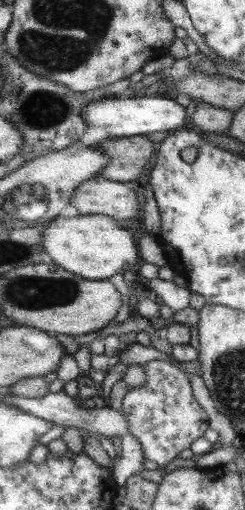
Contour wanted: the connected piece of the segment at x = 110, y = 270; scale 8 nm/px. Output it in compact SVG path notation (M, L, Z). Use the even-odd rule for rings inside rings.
M83 215L71 219L55 217L43 229L41 241L51 263L76 276L91 281L107 279L123 271L131 271L139 259L135 239L129 231L115 225L114 219L105 215Z

